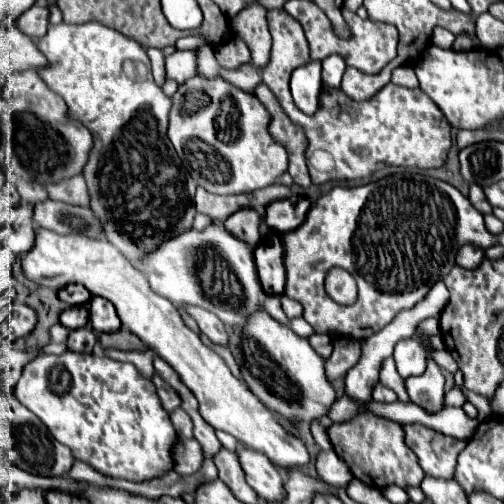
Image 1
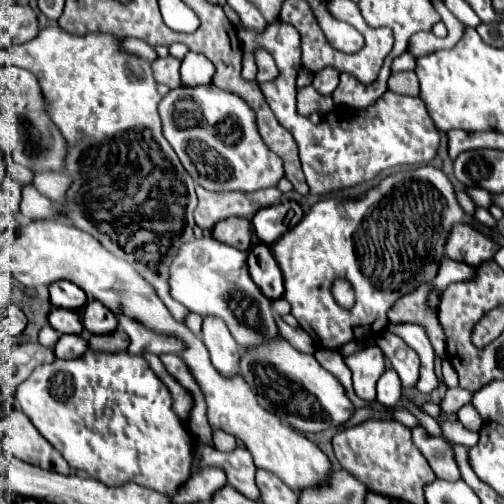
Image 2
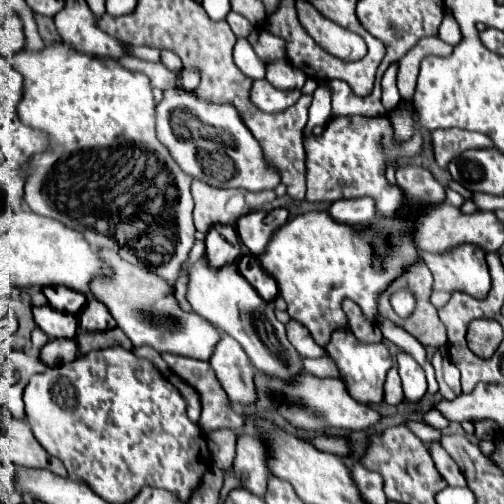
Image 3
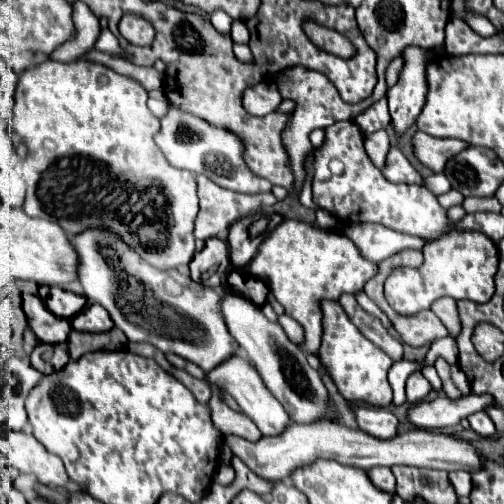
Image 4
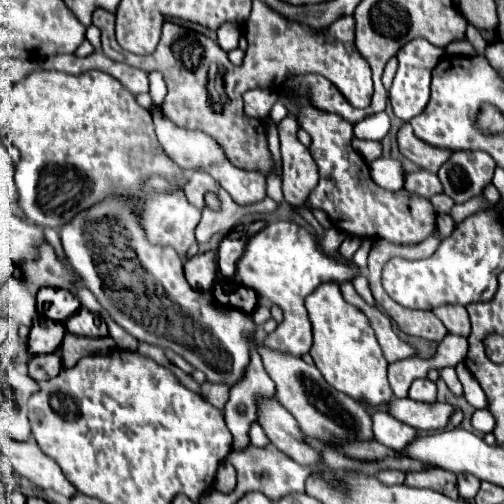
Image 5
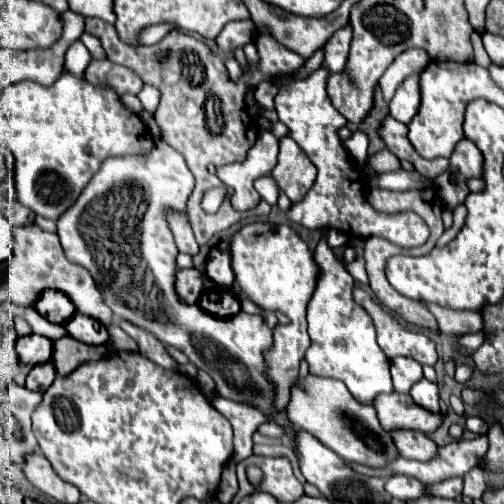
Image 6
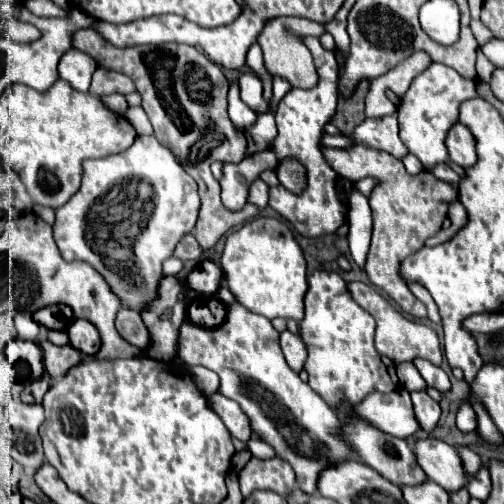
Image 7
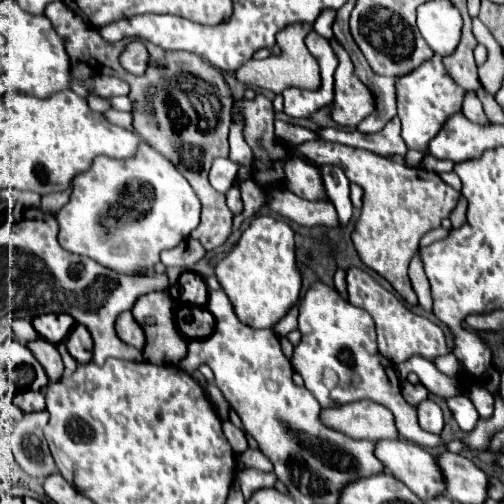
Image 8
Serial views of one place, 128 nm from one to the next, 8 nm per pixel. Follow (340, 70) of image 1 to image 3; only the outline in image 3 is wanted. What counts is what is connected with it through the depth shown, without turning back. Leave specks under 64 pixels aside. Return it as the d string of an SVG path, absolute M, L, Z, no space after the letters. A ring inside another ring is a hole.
M318 86L314 90L314 100L310 106L310 114L308 114L308 124L304 128L304 138L312 136L312 128L320 126L320 124L328 124L330 120L330 92L326 86Z

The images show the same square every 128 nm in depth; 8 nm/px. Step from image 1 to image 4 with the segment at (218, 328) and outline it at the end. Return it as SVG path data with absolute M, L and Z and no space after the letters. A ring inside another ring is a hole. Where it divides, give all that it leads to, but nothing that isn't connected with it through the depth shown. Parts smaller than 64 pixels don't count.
M240 354L232 356L224 364L220 364L214 372L206 374L206 380L210 384L220 384L220 388L230 392L234 396L234 400L238 402L240 410L254 420L254 424L258 426L262 436L278 436L290 424L288 414L284 412L284 406L272 396L272 392L268 392L266 384L260 380L260 374L250 366L250 362L244 356L240 356Z

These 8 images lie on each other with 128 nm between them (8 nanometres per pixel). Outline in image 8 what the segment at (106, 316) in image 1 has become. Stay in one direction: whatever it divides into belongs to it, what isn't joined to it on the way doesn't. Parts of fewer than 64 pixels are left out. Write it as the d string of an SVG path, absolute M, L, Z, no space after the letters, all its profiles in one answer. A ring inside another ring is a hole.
M76 324L66 338L66 348L78 364L90 362L92 360L92 336L90 336L90 332L82 324Z

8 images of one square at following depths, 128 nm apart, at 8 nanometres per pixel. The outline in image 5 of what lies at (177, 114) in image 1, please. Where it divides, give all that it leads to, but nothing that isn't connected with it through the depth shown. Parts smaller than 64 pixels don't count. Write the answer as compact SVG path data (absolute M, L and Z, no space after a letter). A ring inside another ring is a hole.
M152 112L152 120L154 120L154 128L156 128L156 136L160 146L164 148L164 152L180 166L180 168L204 168L204 172L208 172L224 190L228 190L228 194L232 196L232 200L240 206L246 204L254 204L260 202L266 196L266 178L260 172L254 170L240 170L236 166L232 166L224 152L220 152L220 148L216 146L216 142L210 136L204 136L204 132L196 132L196 130L184 130L178 128L176 124L172 124L162 112Z

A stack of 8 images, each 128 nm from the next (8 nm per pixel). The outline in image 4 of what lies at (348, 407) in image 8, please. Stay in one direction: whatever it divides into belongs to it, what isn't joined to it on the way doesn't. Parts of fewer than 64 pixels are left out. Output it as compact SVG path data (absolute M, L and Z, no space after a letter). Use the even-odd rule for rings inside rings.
M468 394L458 400L452 400L448 396L438 396L432 402L416 402L408 408L406 422L418 428L446 428L456 426L462 418L470 416L472 412L484 410L486 406L494 404L492 396L484 394Z

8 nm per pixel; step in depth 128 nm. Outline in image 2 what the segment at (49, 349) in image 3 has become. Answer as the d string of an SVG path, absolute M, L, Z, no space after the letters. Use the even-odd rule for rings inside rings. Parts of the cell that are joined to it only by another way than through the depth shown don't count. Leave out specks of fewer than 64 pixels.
M62 334L52 350L54 350L56 358L76 358L88 350L88 342L82 336Z

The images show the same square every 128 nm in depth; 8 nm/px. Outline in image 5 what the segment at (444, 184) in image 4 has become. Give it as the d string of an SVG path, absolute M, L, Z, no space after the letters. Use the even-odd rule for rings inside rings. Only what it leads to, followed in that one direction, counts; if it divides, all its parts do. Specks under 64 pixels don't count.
M424 170L406 174L404 176L404 190L408 190L408 192L412 190L414 194L424 196L424 198L432 198L434 194L442 192L438 176L432 174L432 172L424 172Z

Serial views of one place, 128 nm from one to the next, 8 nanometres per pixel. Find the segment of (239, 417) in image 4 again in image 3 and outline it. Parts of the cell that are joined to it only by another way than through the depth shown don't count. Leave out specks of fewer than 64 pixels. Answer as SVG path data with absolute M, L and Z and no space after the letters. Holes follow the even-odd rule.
M164 352L162 358L164 362L168 362L174 374L178 374L182 380L186 380L190 386L198 390L202 398L202 416L198 424L206 434L220 428L234 430L244 426L244 416L234 412L224 388L220 386L208 362L200 362L194 358L184 358L168 352Z

